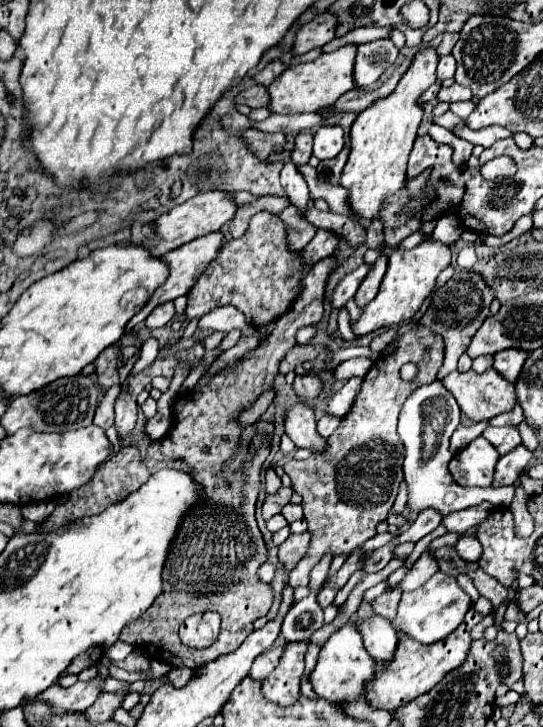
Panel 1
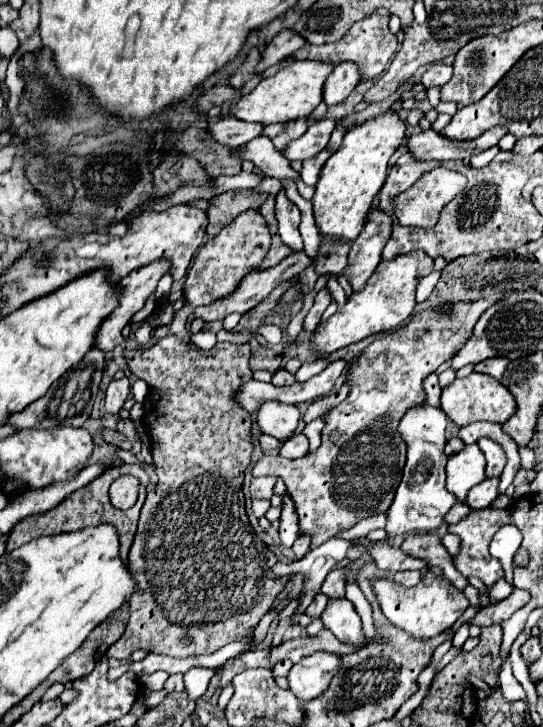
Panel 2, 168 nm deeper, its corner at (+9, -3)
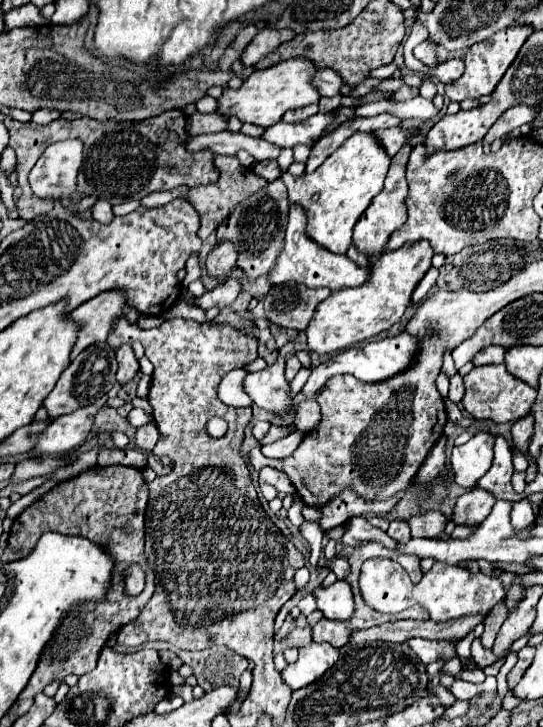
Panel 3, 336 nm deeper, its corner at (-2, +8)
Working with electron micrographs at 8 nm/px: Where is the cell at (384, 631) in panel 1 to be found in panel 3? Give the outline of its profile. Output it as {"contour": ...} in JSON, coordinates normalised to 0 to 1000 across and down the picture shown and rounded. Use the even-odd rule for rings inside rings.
{"contour":[[[619,799],[608,807],[582,807],[578,818],[586,827],[586,838],[600,851],[641,854],[641,849],[648,849],[652,818],[641,799]]]}

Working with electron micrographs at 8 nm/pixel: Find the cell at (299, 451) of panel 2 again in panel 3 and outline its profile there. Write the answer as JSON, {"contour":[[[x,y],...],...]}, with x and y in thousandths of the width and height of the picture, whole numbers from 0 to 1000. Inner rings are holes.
{"contour":[[[541,593],[534,598],[527,598],[527,601],[497,609],[497,612],[490,612],[486,626],[490,629],[505,629],[505,631],[523,631],[552,612],[552,607],[560,607],[560,596],[556,593]]]}

